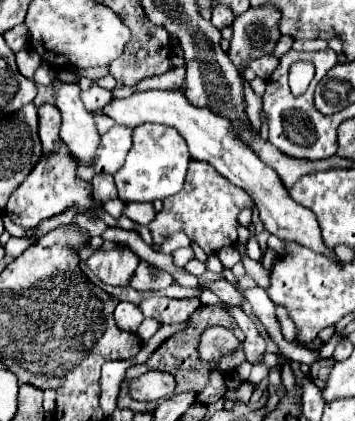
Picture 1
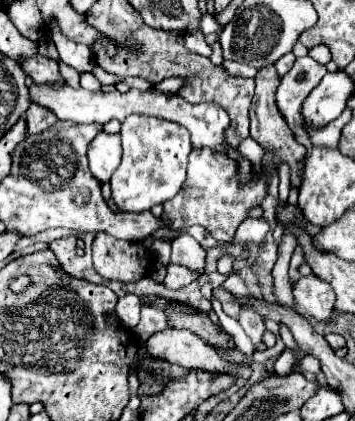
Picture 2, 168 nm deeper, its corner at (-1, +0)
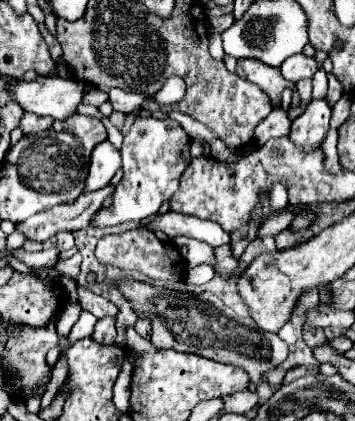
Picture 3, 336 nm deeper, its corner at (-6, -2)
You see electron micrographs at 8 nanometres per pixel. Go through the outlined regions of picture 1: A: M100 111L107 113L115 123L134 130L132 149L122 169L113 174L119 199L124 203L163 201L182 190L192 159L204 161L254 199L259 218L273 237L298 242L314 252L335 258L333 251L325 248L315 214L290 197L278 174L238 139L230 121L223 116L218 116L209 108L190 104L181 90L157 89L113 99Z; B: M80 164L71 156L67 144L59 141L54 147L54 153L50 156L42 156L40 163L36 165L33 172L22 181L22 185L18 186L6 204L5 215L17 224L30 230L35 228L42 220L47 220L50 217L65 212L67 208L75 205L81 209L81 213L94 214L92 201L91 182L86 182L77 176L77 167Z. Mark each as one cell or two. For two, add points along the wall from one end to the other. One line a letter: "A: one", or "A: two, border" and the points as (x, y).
A: two, border (133, 129), (146, 121), (174, 127), (185, 141), (187, 150), (193, 158)
B: one

